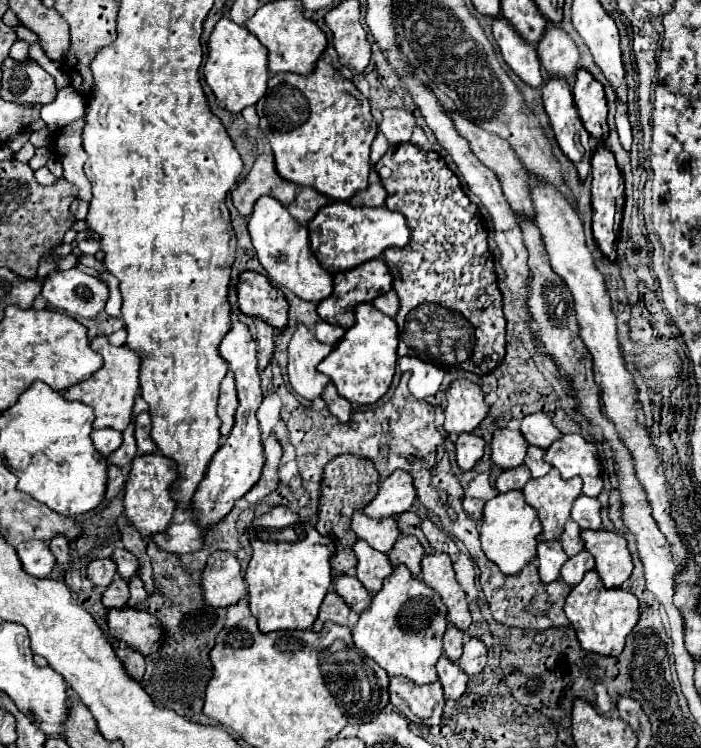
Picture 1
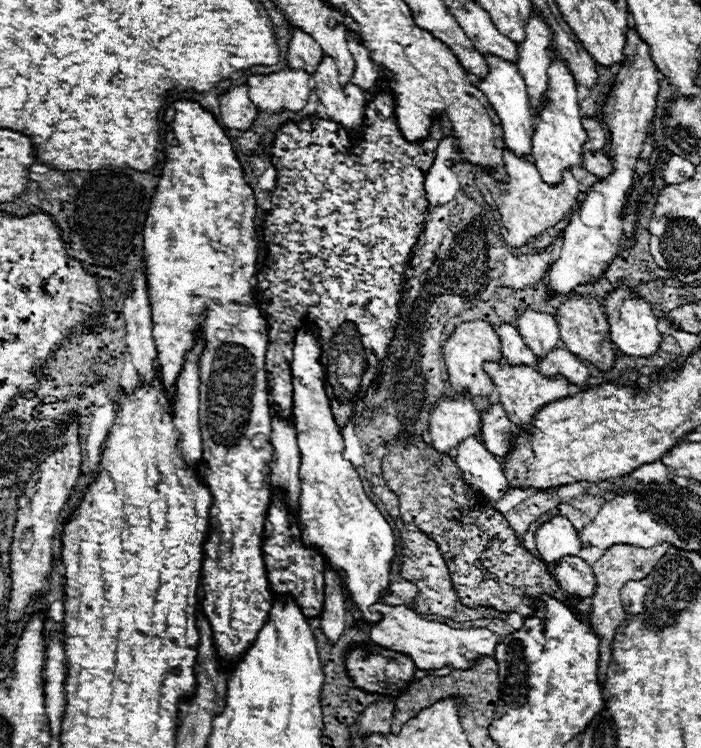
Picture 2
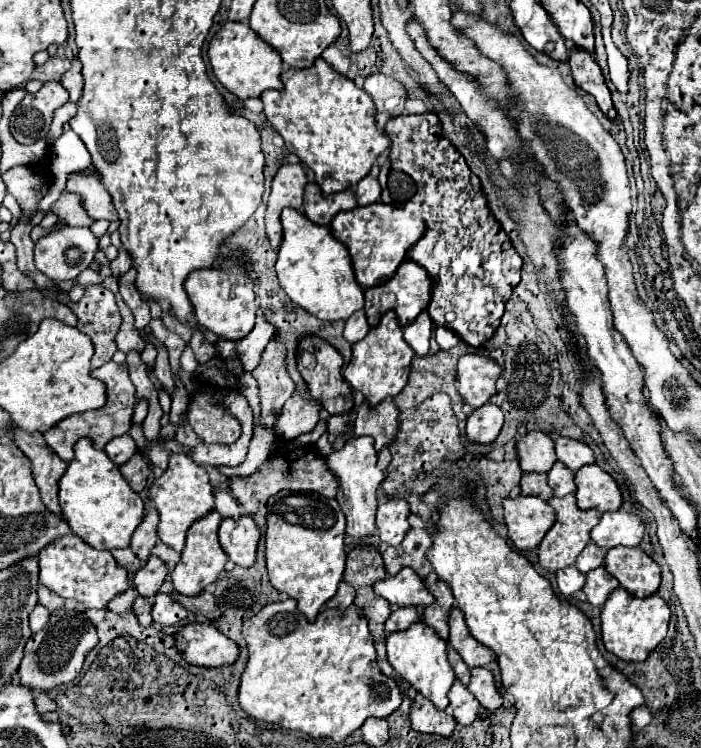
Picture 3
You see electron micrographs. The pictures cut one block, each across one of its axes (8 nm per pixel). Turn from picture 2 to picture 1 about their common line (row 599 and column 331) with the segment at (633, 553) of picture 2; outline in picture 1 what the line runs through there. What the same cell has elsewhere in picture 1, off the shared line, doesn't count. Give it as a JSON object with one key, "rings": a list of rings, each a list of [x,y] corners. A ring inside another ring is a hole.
{"rings":[[[328,592],[324,596],[324,602],[320,606],[320,614],[318,614],[316,622],[312,624],[312,630],[320,632],[326,620],[332,620],[332,622],[336,622],[340,626],[348,626],[348,614],[350,614],[348,604],[336,592]]]}

